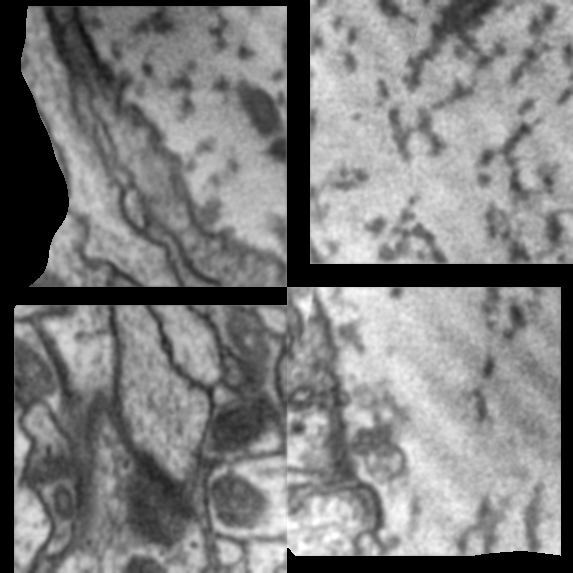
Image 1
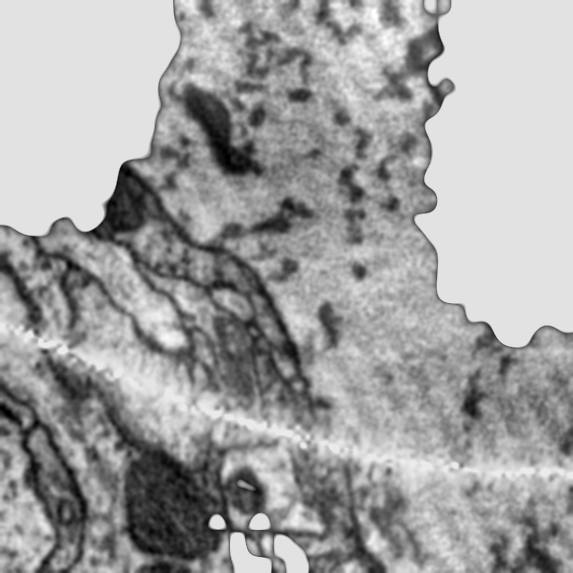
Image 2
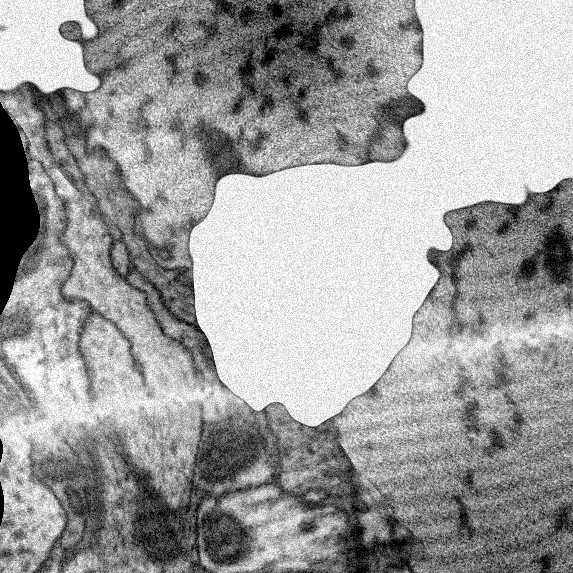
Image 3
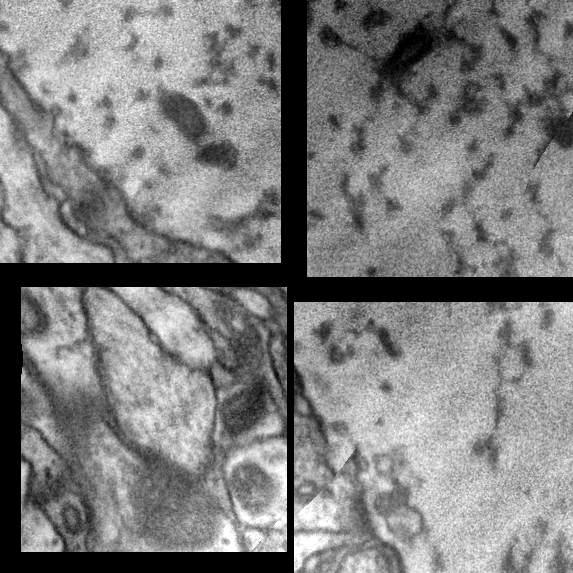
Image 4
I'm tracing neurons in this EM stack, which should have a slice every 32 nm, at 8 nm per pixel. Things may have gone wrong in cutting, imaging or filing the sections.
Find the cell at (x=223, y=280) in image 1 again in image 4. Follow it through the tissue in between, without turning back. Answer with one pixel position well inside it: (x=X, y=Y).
(x=104, y=210)

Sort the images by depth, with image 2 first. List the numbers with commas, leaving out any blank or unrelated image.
2, 4, 1, 3

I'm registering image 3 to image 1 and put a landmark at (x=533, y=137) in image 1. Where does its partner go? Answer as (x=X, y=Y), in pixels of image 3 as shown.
(x=475, y=260)

